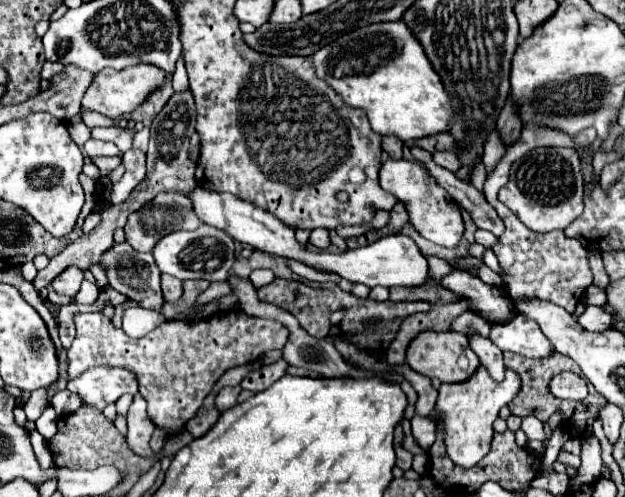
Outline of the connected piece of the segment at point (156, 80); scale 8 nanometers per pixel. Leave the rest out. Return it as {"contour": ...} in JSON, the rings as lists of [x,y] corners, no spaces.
{"contour":[[[130,66],[130,70],[102,70],[102,74],[96,74],[90,88],[86,90],[84,98],[82,98],[82,108],[88,110],[96,110],[108,118],[116,118],[122,116],[126,112],[132,112],[138,104],[142,104],[146,100],[146,96],[162,86],[164,80],[162,70],[158,70],[156,66]]]}

